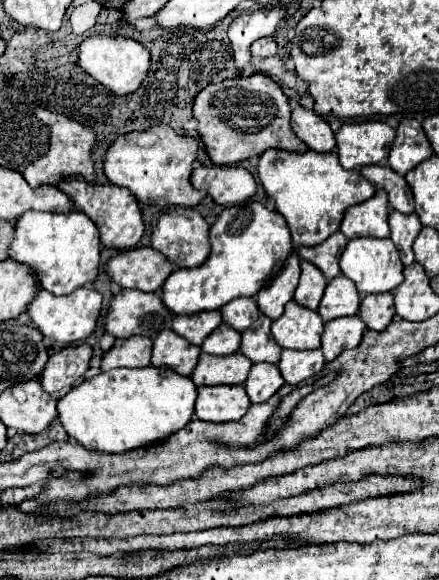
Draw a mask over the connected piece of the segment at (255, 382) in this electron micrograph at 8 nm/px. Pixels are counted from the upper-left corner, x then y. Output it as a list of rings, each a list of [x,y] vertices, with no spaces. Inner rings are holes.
[[[254,364],[246,378],[246,394],[252,404],[262,404],[284,386],[284,378],[276,364]]]

